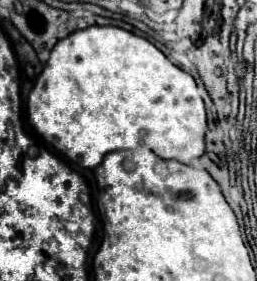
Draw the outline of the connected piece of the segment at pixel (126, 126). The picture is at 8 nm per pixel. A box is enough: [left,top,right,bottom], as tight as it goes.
[27,26,205,170]

